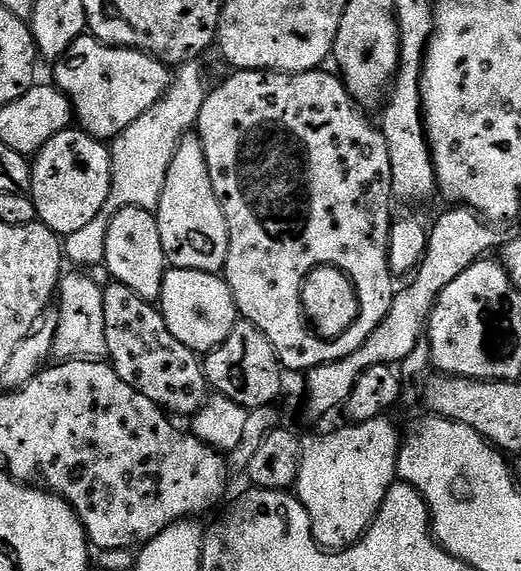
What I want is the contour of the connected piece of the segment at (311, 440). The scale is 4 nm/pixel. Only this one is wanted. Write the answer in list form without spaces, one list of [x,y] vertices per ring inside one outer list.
[[[384,416],[361,424],[347,426],[302,439],[300,478],[295,485],[298,500],[312,518],[313,537],[326,551],[341,551],[357,543],[373,523],[381,509],[383,498],[396,483],[398,451],[401,448],[401,432]]]

